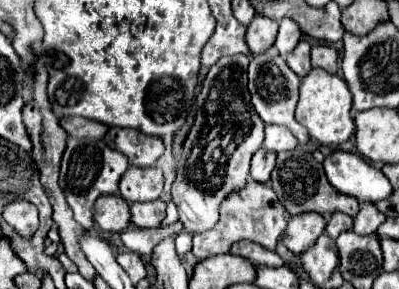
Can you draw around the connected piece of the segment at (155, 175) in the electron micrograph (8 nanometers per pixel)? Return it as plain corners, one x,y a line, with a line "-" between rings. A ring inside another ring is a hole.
129,166
119,180
119,194
129,202
149,202
163,194
163,174
159,168

